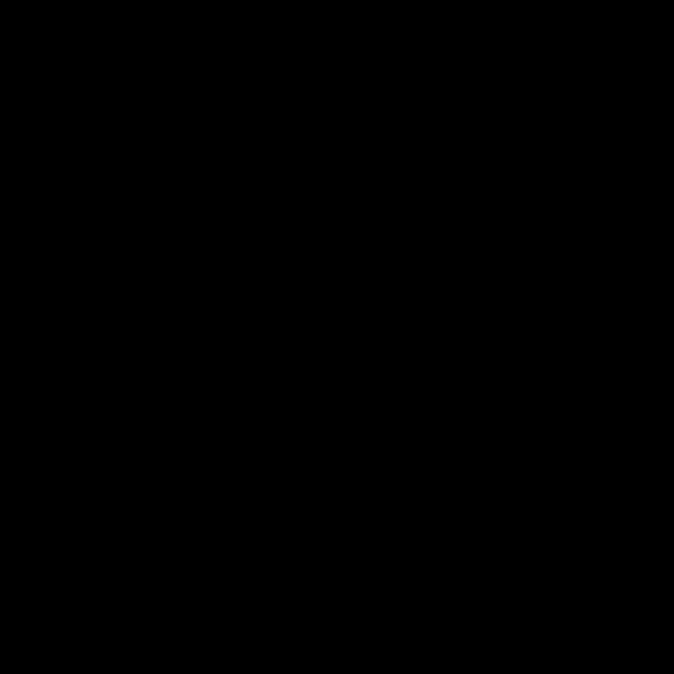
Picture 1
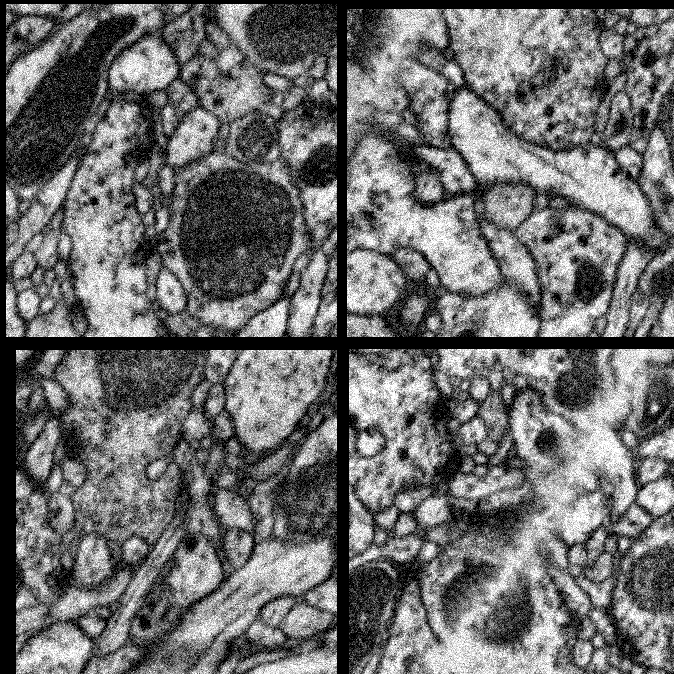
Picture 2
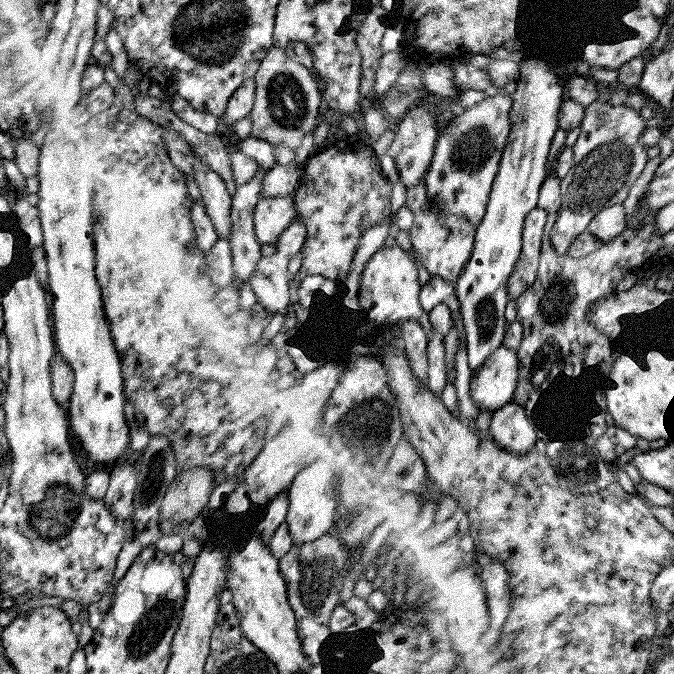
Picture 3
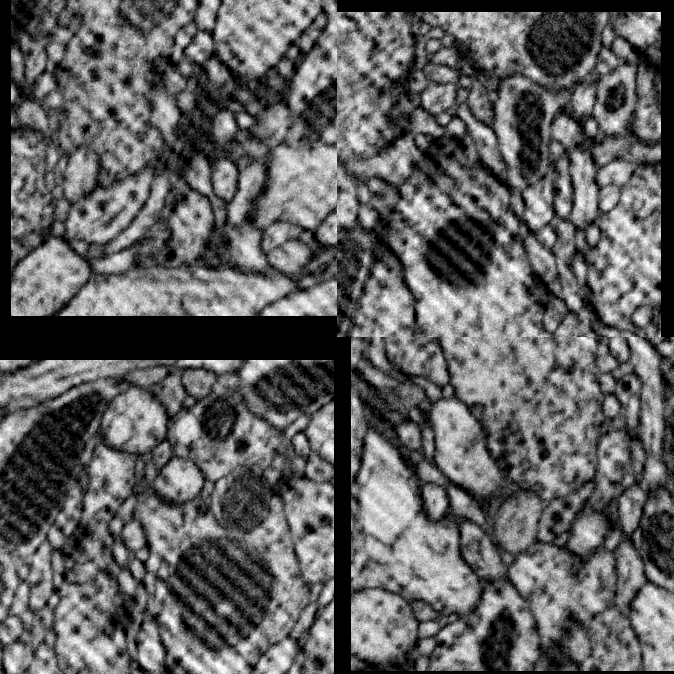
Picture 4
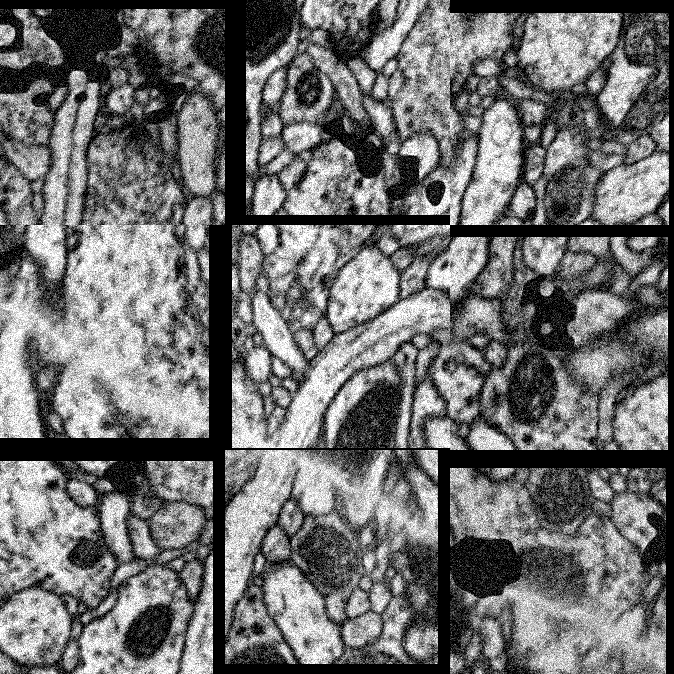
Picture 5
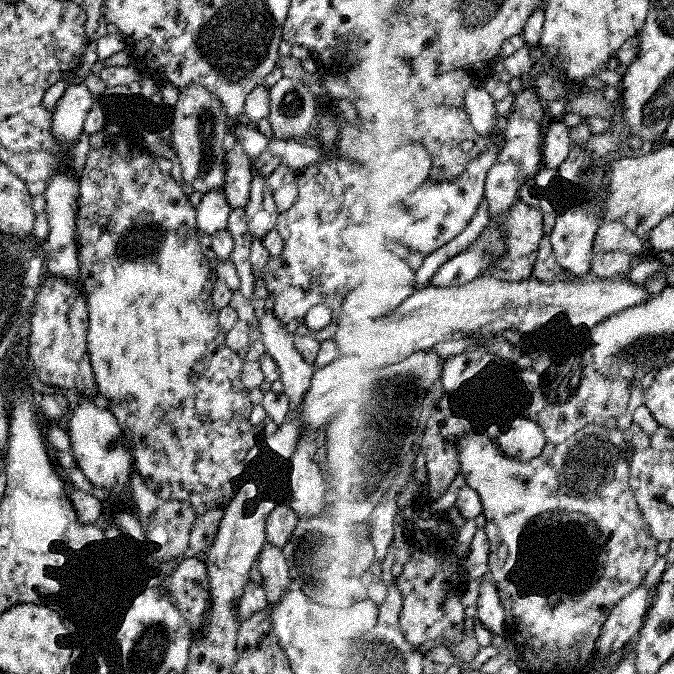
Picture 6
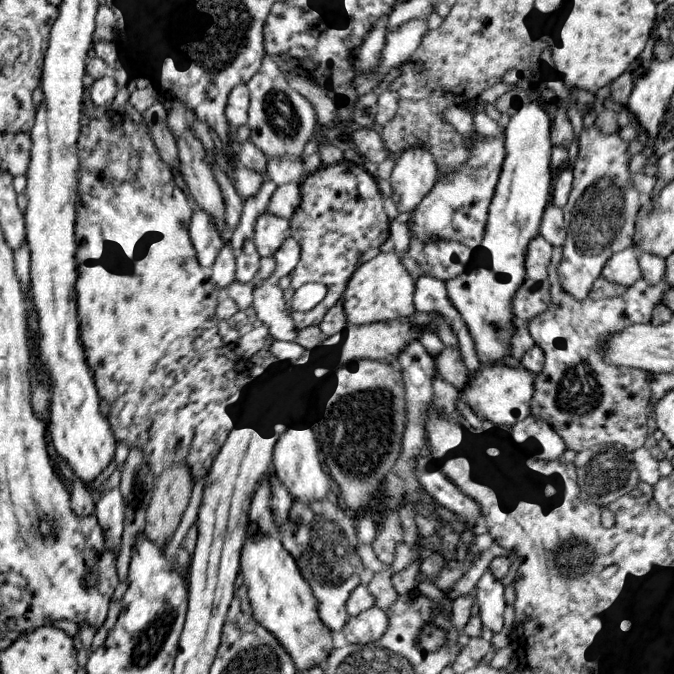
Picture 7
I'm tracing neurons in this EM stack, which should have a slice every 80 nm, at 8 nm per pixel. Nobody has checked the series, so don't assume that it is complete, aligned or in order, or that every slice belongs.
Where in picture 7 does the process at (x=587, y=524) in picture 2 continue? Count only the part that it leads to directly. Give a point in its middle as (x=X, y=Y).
(x=207, y=239)

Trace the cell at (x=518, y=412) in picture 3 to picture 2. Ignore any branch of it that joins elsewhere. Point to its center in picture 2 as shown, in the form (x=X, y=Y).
(x=191, y=141)

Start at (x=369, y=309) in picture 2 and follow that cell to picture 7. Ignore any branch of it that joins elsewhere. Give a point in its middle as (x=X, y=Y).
(x=43, y=665)

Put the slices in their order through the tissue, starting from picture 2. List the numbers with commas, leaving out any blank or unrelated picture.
2, 4, 6, 5, 7, 3

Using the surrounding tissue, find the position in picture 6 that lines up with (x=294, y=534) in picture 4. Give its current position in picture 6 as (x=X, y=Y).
(x=634, y=500)

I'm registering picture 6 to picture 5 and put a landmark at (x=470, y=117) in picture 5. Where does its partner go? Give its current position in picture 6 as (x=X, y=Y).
(x=492, y=96)

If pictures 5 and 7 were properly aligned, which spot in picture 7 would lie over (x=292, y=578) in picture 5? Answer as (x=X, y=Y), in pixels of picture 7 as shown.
(x=283, y=573)

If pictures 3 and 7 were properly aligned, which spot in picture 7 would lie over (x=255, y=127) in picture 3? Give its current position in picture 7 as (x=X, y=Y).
(x=252, y=144)

